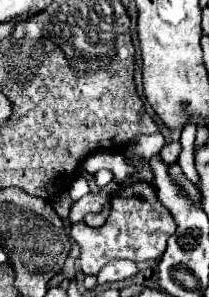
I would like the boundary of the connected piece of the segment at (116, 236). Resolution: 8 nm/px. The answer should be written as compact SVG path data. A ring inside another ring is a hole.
M140 181L136 185L120 183L110 197L110 215L104 225L90 227L86 221L74 223L70 237L80 245L80 267L86 275L96 275L100 265L122 257L134 263L154 263L166 249L166 239L176 231L172 211L158 199L152 183Z

